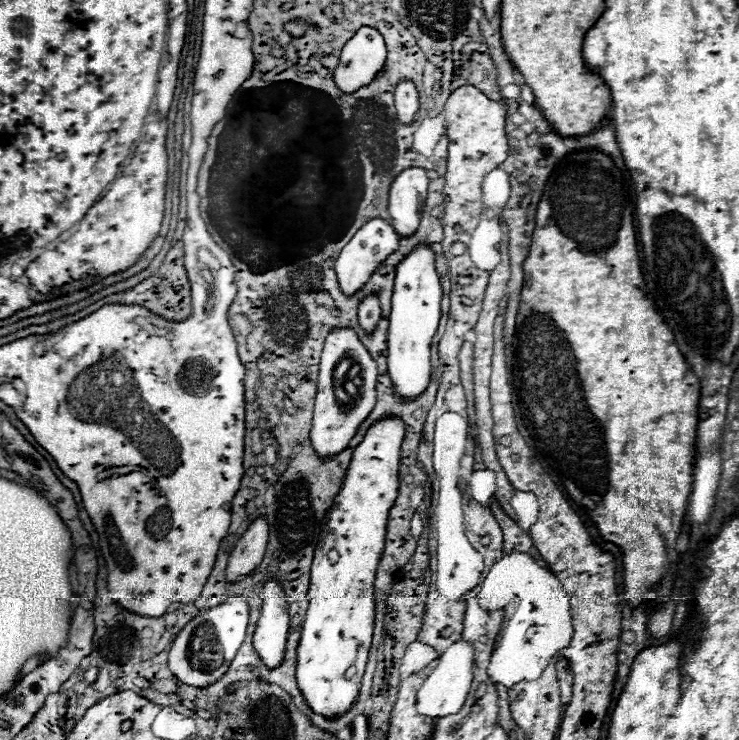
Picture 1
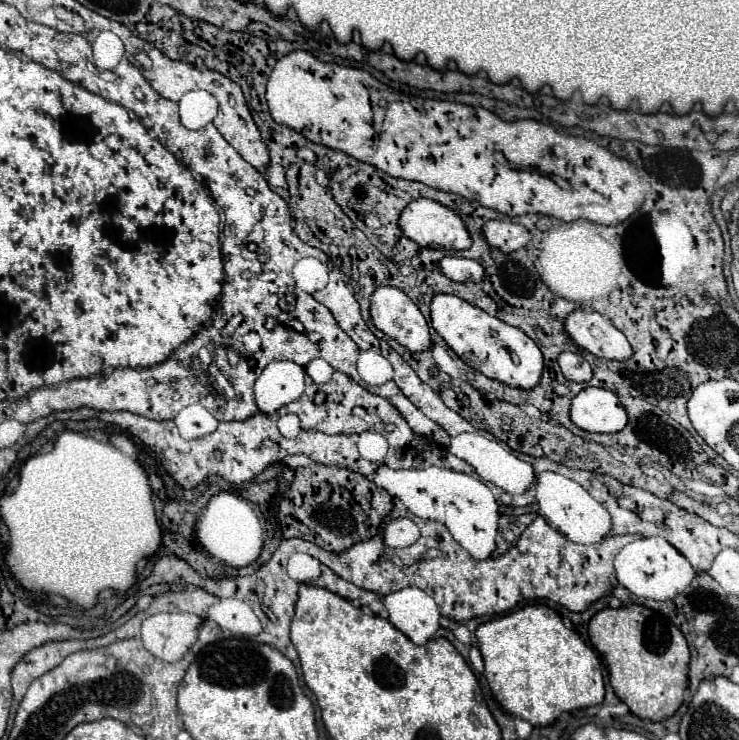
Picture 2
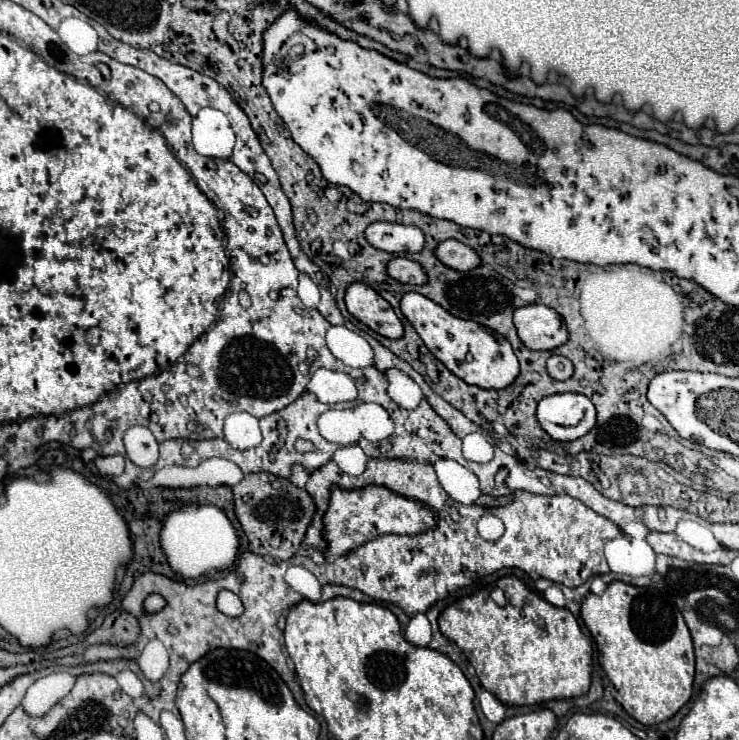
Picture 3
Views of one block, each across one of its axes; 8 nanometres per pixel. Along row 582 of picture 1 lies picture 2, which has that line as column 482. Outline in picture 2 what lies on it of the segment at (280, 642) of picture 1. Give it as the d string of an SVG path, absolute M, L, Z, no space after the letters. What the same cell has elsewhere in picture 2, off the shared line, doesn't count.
M446 256L440 260L440 270L454 282L480 282L484 278L484 266L468 258Z

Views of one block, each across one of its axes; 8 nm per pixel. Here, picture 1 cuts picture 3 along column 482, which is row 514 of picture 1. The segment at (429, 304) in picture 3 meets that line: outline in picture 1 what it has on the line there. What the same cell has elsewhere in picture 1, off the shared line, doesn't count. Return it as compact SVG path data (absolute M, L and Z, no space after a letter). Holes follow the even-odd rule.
M400 418L376 422L366 432L364 440L354 450L342 490L334 498L334 506L326 512L324 538L312 562L308 590L310 606L298 644L296 680L308 708L326 718L344 716L360 696L374 634L374 580L384 552L388 512L398 494L402 440L404 424ZM332 548L340 552L340 560L334 566L326 558L326 552Z

